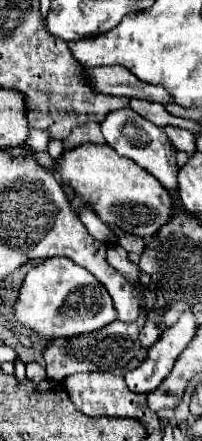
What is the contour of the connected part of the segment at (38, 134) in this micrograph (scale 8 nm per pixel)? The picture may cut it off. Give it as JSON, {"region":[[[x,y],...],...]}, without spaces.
{"region":[[[29,130],[29,136],[27,140],[23,142],[23,146],[29,150],[29,152],[43,151],[47,149],[50,141],[49,134],[43,130]]]}

